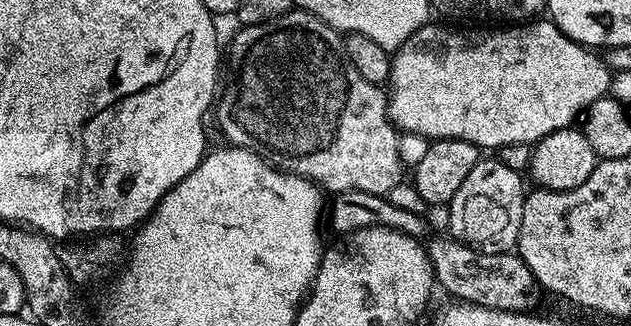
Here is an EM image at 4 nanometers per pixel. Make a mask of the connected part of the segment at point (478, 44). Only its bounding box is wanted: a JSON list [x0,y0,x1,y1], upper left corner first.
[387,21,613,149]

